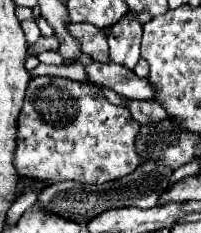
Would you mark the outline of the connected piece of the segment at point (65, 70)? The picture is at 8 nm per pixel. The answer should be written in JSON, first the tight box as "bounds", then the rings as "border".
{"bounds":[29,63,91,83],"border":[[[39,63],[39,67],[35,71],[31,71],[29,75],[31,77],[35,77],[35,75],[63,75],[63,77],[71,77],[71,79],[77,79],[83,83],[91,83],[85,73],[85,67],[81,63],[71,63],[71,65],[43,65],[43,63]]]}

